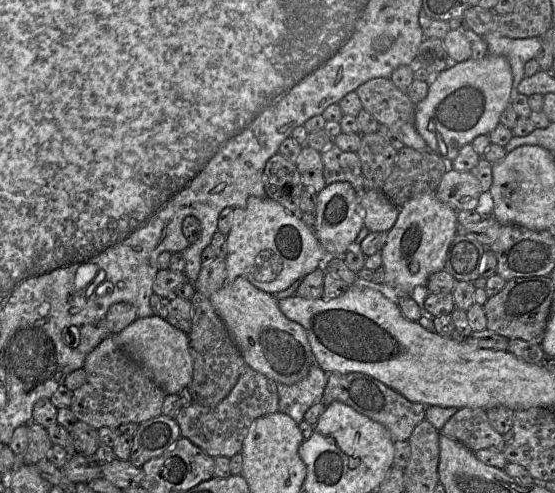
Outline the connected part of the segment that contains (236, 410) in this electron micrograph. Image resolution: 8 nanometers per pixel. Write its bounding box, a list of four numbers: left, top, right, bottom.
[174,364,278,458]

